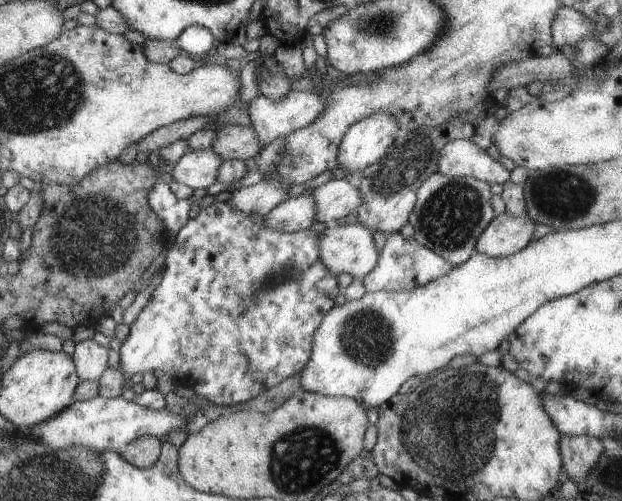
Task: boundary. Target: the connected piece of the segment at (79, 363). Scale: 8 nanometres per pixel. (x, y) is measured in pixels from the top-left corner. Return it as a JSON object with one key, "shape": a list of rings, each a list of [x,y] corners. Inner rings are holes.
{"shape":[[[85,340],[75,343],[70,358],[80,380],[96,381],[107,368],[108,349],[99,346],[93,340]]]}

